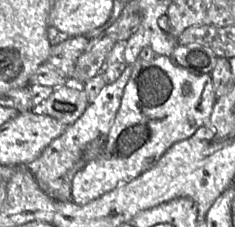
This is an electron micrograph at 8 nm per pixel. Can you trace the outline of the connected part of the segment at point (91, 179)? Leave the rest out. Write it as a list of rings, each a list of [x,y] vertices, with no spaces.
[[[156,55],[151,60],[137,59],[124,88],[121,104],[109,131],[104,151],[96,159],[88,161],[72,178],[71,201],[78,205],[86,205],[151,169],[167,149],[191,137],[207,122],[216,100],[211,75],[193,74],[177,66],[171,57],[166,55]]]

